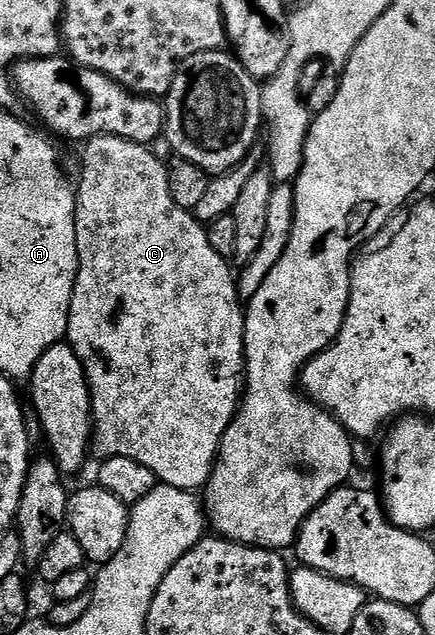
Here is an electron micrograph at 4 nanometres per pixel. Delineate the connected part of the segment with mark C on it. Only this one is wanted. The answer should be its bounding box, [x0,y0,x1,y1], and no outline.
[67,135,245,492]

